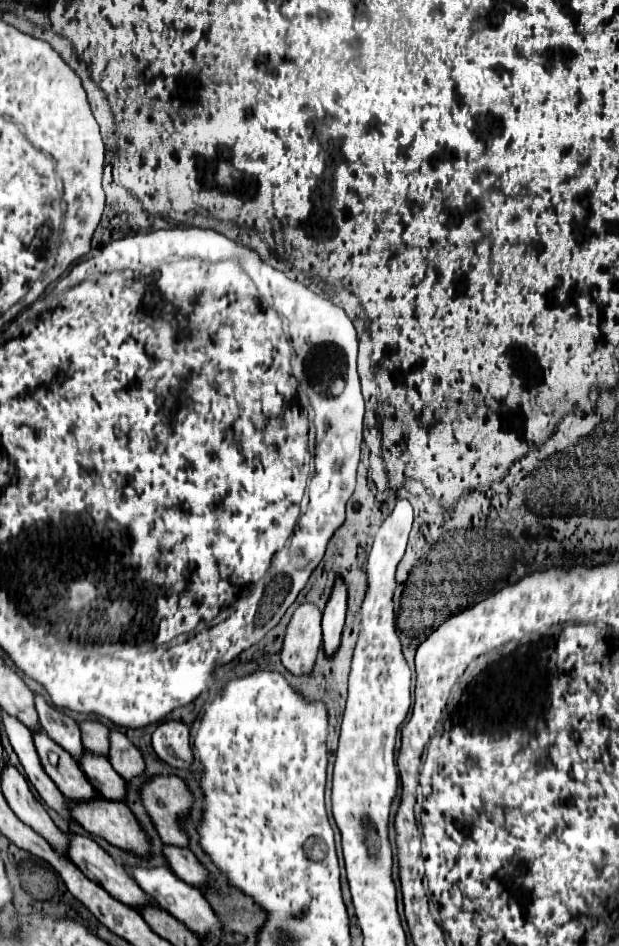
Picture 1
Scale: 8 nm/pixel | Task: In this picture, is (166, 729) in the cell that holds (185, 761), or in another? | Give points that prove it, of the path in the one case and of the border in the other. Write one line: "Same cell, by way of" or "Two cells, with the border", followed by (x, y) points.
Same cell, by way of (176, 743)

